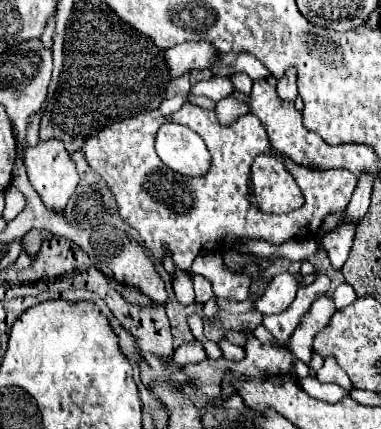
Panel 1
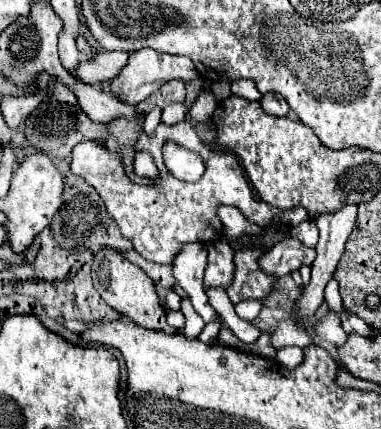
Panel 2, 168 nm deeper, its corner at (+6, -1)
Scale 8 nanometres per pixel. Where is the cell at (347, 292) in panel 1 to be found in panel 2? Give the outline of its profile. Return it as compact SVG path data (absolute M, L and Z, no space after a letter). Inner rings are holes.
M328 312L322 320L318 320L320 322L320 334L322 334L322 338L324 340L328 340L328 342L332 342L332 344L342 344L344 340L346 340L346 334L344 334L344 330L342 330L342 326L340 326L340 316L336 314L336 312Z

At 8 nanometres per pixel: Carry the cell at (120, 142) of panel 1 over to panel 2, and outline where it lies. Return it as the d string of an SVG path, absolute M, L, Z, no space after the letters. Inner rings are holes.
M182 120L178 124L160 122L152 136L140 134L138 142L134 144L134 150L152 154L154 164L158 168L158 176L152 178L152 184L140 186L140 184L132 182L126 176L122 154L112 152L98 142L76 144L74 152L72 152L70 170L98 190L100 198L106 204L108 214L120 226L122 236L128 238L134 244L134 248L138 250L138 254L150 262L172 266L176 254L182 250L184 244L216 242L222 236L222 224L216 214L222 204L236 206L238 210L242 210L242 214L250 222L258 224L260 228L270 228L270 226L294 228L294 226L310 220L310 214L306 208L298 206L292 210L278 210L270 204L256 200L244 178L238 156L234 156L232 150L204 144L200 140L200 136L196 134L194 124L190 120ZM158 138L174 138L180 144L186 144L186 148L194 148L194 152L198 152L206 160L206 176L202 176L202 180L198 184L186 184L182 180L174 180L174 176L170 176L170 172L166 172L166 166L162 164L162 156L160 156L162 142Z

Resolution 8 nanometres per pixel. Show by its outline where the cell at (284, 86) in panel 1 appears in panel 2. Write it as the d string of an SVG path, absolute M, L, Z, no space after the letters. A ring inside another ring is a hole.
M276 92L266 94L266 96L262 98L262 106L266 106L266 112L270 112L270 114L274 114L274 116L286 116L288 110L290 110L288 102L286 102L280 94L276 94Z

